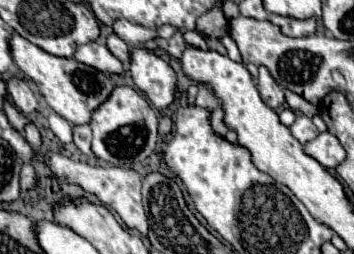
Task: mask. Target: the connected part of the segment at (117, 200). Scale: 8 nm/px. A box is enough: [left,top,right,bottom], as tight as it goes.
[48,154,146,234]

